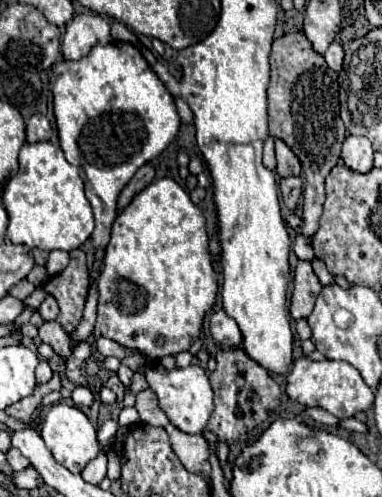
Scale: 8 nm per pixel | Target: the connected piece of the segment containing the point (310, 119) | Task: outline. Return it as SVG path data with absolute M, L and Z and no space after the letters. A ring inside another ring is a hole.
M288 33L276 39L270 55L270 87L268 87L268 127L270 135L282 139L300 159L304 169L304 225L302 233L312 237L318 229L324 203L324 179L340 159L340 147L346 127L338 107L338 75L328 69L324 57L316 53L302 33Z

